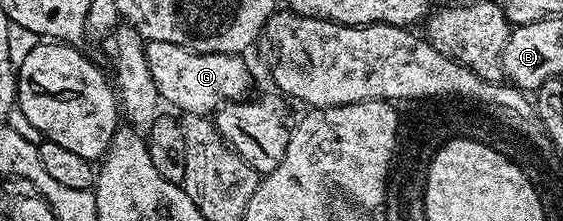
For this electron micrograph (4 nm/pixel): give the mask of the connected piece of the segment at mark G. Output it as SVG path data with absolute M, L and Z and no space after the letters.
M151 41L146 44L147 64L151 69L160 100L174 105L182 114L212 114L223 103L237 103L248 98L249 69L245 57L236 53L190 53L175 43Z

